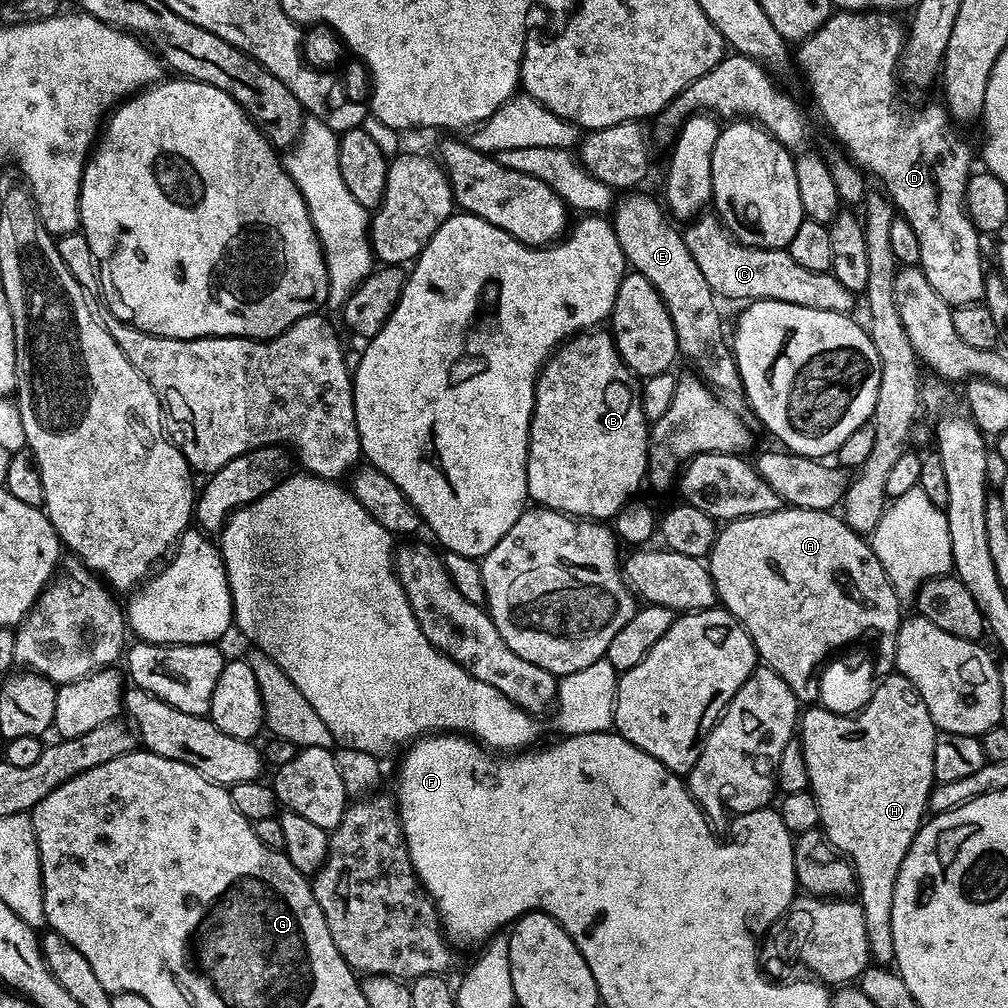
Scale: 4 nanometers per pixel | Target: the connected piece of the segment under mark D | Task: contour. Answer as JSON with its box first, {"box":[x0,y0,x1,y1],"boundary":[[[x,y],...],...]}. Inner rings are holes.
{"box":[794,10,986,306],"boundary":[[[843,10],[833,11],[829,16],[828,21],[818,29],[814,34],[810,34],[805,40],[799,41],[797,50],[794,52],[794,64],[800,72],[804,75],[804,80],[808,83],[808,88],[812,91],[812,96],[816,99],[816,104],[820,107],[820,116],[828,123],[830,131],[836,135],[836,140],[845,148],[847,155],[869,177],[877,176],[880,179],[879,187],[883,189],[886,196],[891,200],[891,204],[895,211],[901,217],[908,220],[910,226],[913,228],[915,234],[918,236],[918,245],[921,251],[921,258],[919,267],[926,274],[926,278],[930,282],[930,286],[934,286],[934,290],[938,290],[938,294],[950,306],[957,304],[979,304],[984,299],[984,279],[986,277],[986,270],[984,264],[980,261],[980,240],[982,240],[981,233],[976,231],[974,222],[968,217],[968,209],[966,201],[968,198],[968,177],[973,171],[972,165],[972,148],[968,145],[968,140],[963,136],[961,129],[957,127],[951,116],[948,115],[948,109],[944,107],[943,103],[936,102],[936,104],[924,104],[921,108],[903,108],[900,105],[900,92],[896,89],[898,85],[898,61],[900,59],[900,52],[904,49],[904,40],[906,37],[905,25],[900,25],[899,15],[893,14],[888,10],[873,10],[871,12],[845,12]],[[868,107],[885,108],[886,111],[892,115],[892,120],[872,120],[872,116],[868,113]]]}

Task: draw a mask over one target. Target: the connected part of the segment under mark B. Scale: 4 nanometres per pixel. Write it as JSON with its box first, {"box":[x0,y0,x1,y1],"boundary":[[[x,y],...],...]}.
{"box":[528,330,650,522],"boundary":[[[589,330],[579,333],[561,343],[560,347],[548,357],[540,377],[536,379],[536,401],[530,422],[528,435],[528,499],[533,505],[549,508],[555,512],[564,512],[568,516],[575,516],[597,522],[611,521],[622,510],[622,506],[637,495],[640,483],[645,483],[648,470],[648,445],[650,443],[650,424],[644,419],[640,388],[632,385],[634,377],[626,362],[618,354],[616,344],[611,335],[604,330]]]}

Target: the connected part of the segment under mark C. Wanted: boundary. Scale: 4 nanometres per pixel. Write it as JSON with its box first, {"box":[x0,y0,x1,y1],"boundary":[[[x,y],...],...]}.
{"box":[683,212,857,313],"boundary":[[[704,212],[696,216],[683,233],[687,249],[694,257],[694,262],[698,263],[699,270],[705,275],[706,282],[709,283],[713,293],[721,299],[744,300],[777,300],[778,302],[790,302],[794,306],[810,306],[814,310],[830,310],[831,312],[851,313],[855,306],[857,297],[838,278],[834,278],[831,272],[815,272],[806,270],[790,258],[790,254],[782,248],[751,248],[745,244],[740,244],[729,234],[728,229],[721,223],[719,217],[712,212]]]}

